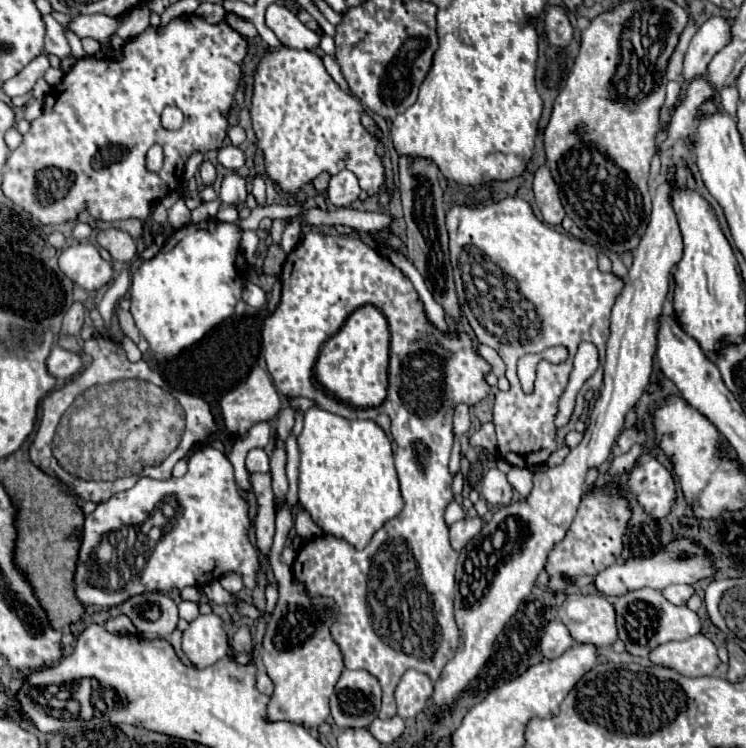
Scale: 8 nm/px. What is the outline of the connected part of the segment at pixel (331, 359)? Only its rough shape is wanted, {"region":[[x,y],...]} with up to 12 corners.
{"region":[[357,308],[315,362],[321,390],[353,408],[387,396],[389,326]]}

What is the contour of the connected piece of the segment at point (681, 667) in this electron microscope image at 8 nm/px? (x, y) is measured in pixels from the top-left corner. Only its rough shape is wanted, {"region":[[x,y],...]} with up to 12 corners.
{"region":[[703,634],[661,644],[649,660],[691,678],[711,676],[717,648]]}

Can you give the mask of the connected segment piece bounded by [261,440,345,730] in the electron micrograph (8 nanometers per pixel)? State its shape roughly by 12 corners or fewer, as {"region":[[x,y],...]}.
{"region":[[285,442],[271,452],[279,500],[269,562],[279,602],[261,660],[267,720],[319,728],[345,664],[331,598],[309,598],[281,560]]}

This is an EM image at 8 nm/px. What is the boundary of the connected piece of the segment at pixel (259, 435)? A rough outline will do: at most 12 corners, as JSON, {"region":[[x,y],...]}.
{"region":[[257,424],[237,438],[227,460],[237,478],[247,478],[245,456],[271,444],[271,426]]}

